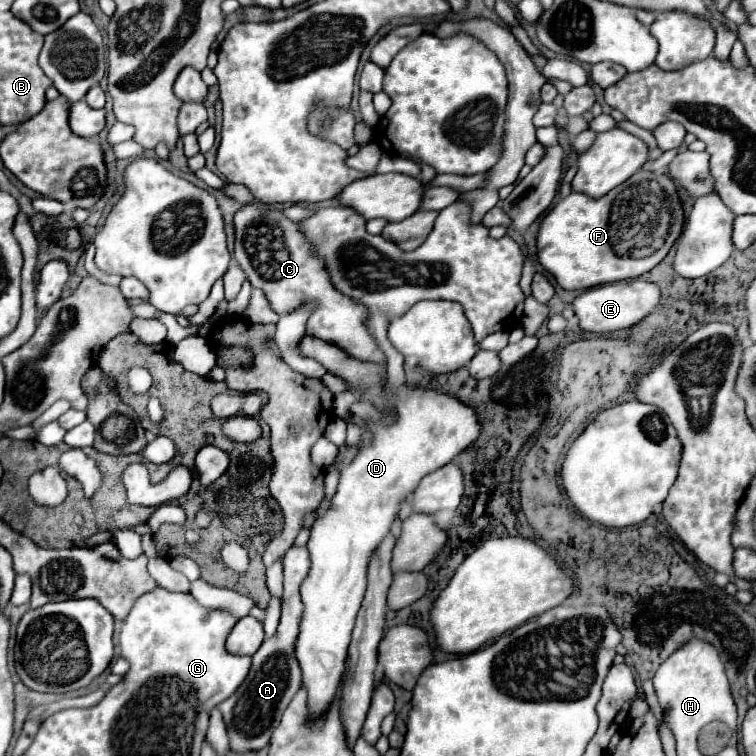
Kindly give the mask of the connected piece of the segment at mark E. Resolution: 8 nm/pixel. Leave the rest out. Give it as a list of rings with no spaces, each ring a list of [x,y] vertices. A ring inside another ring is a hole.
[[[636,278],[636,280],[602,284],[592,290],[586,290],[574,298],[572,308],[580,320],[582,330],[594,332],[594,334],[612,334],[616,330],[624,330],[624,328],[634,326],[644,316],[654,312],[658,304],[660,304],[660,288],[652,282],[644,282],[644,280]]]

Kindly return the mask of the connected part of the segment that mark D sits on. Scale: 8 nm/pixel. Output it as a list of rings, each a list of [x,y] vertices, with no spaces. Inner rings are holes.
[[[306,334],[298,348],[302,356],[320,362],[330,374],[344,380],[350,392],[358,392],[360,402],[370,402],[382,414],[396,414],[390,424],[364,420],[364,428],[347,421],[346,446],[356,448],[356,456],[350,464],[342,464],[340,456],[336,456],[334,466],[340,474],[338,490],[330,510],[324,518],[314,522],[310,532],[308,548],[312,568],[302,584],[304,616],[296,656],[304,676],[302,684],[306,686],[310,700],[308,720],[318,724],[322,722],[326,708],[330,708],[330,696],[336,694],[340,674],[344,672],[350,632],[366,592],[366,574],[374,550],[390,532],[392,522],[400,512],[400,504],[414,492],[418,482],[426,474],[452,462],[452,458],[478,438],[480,420],[474,408],[451,394],[428,388],[396,388],[388,392],[380,364],[358,360],[314,336]],[[364,430],[372,434],[370,444],[362,444],[360,440]]]

